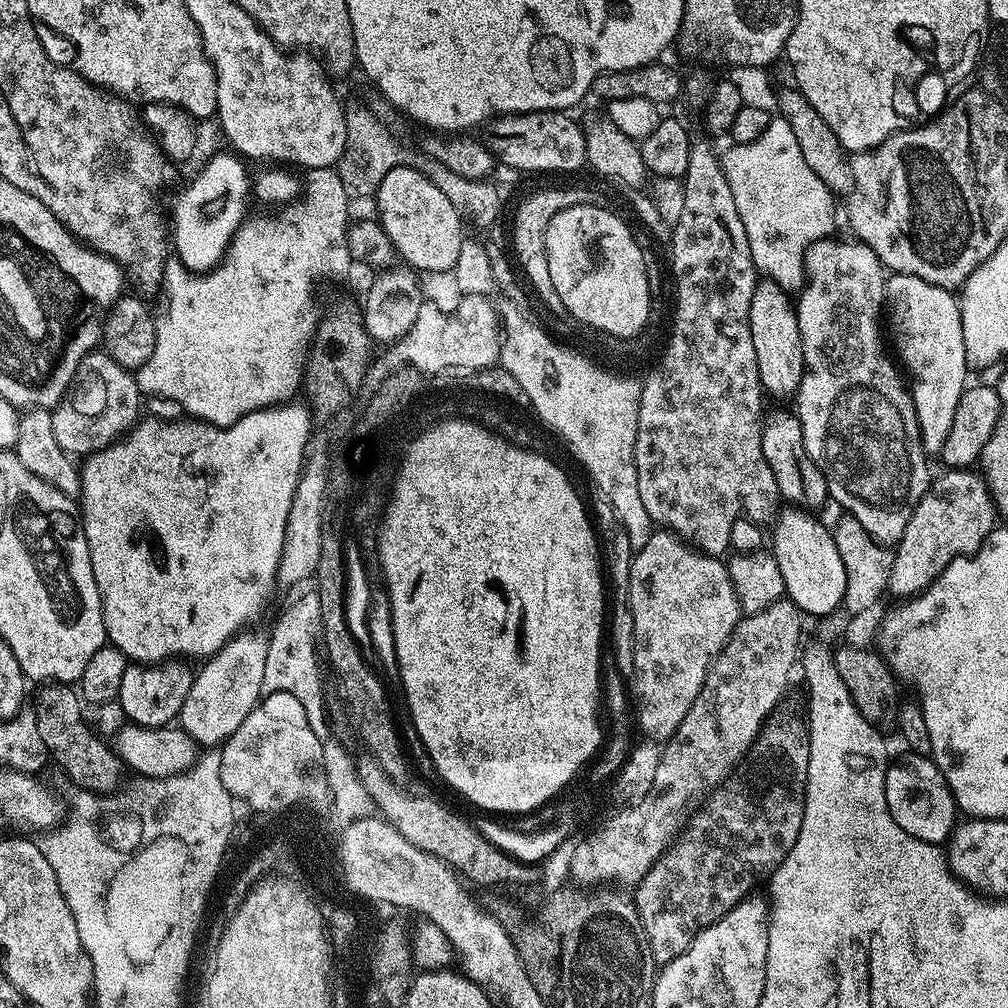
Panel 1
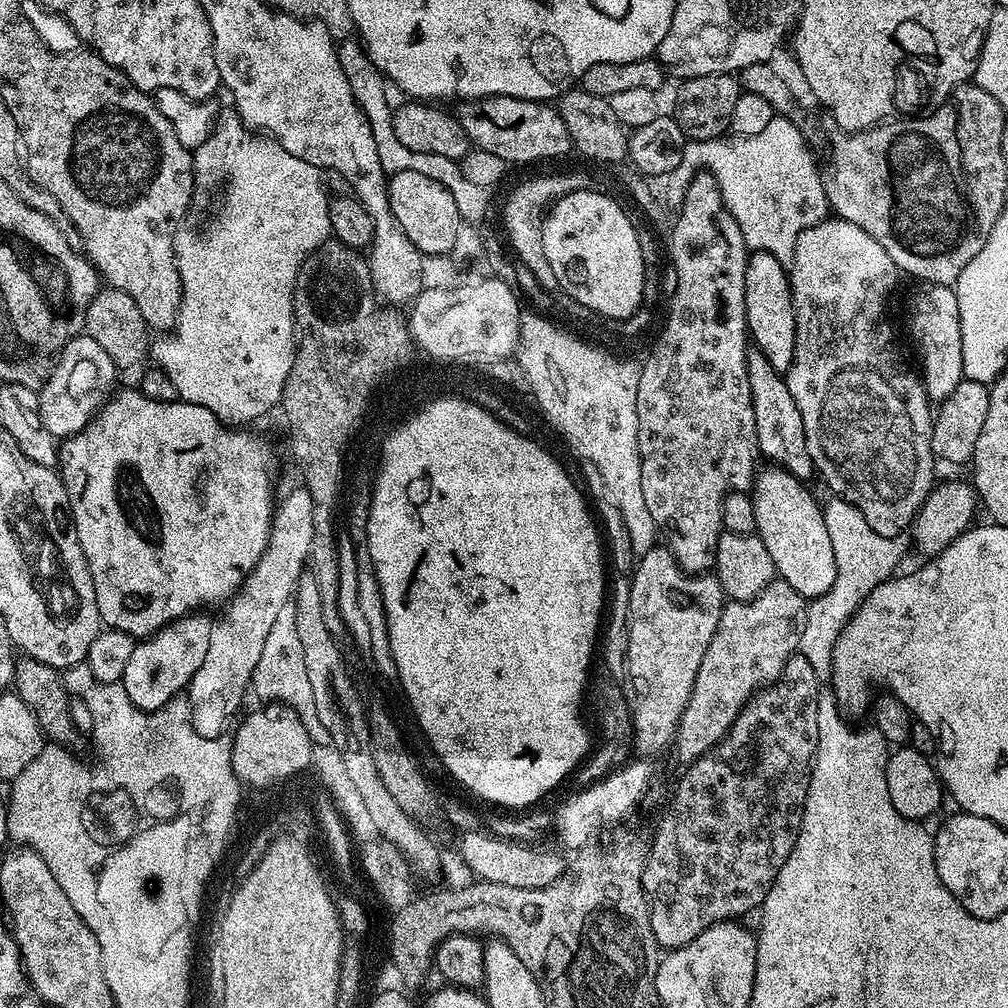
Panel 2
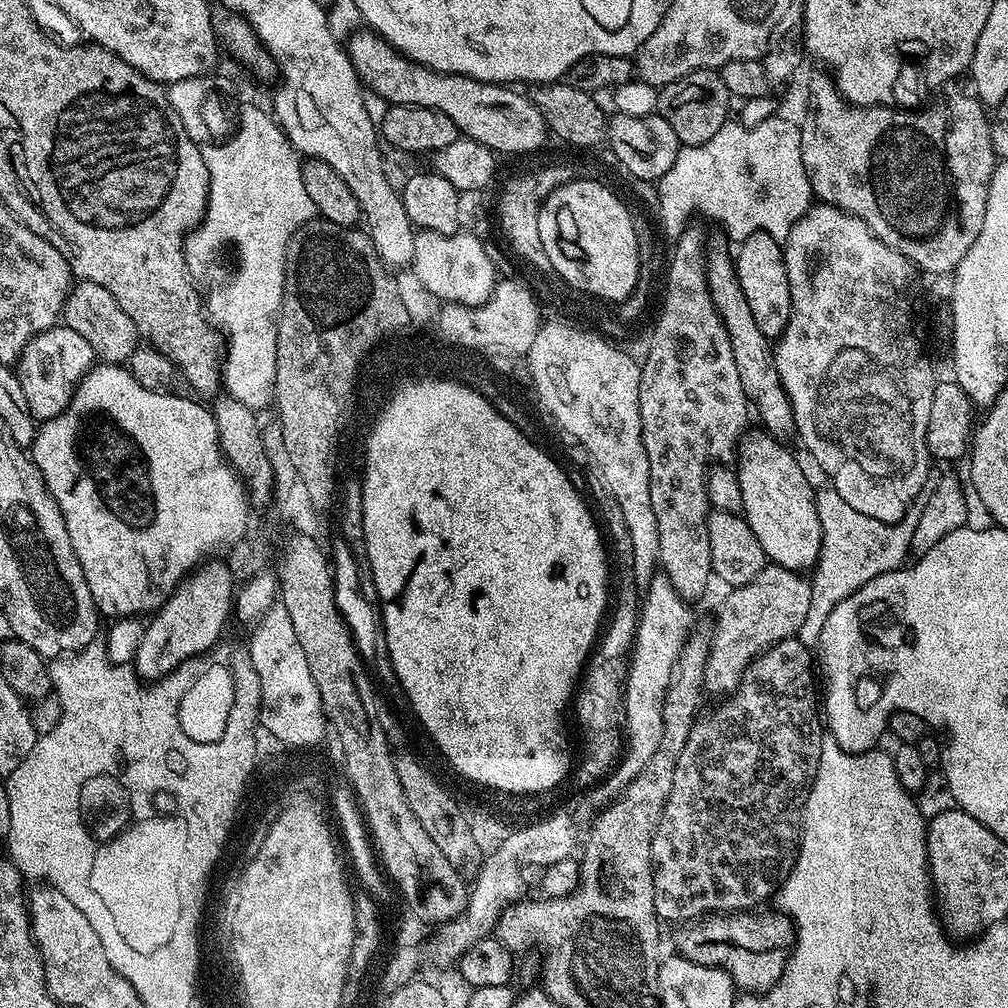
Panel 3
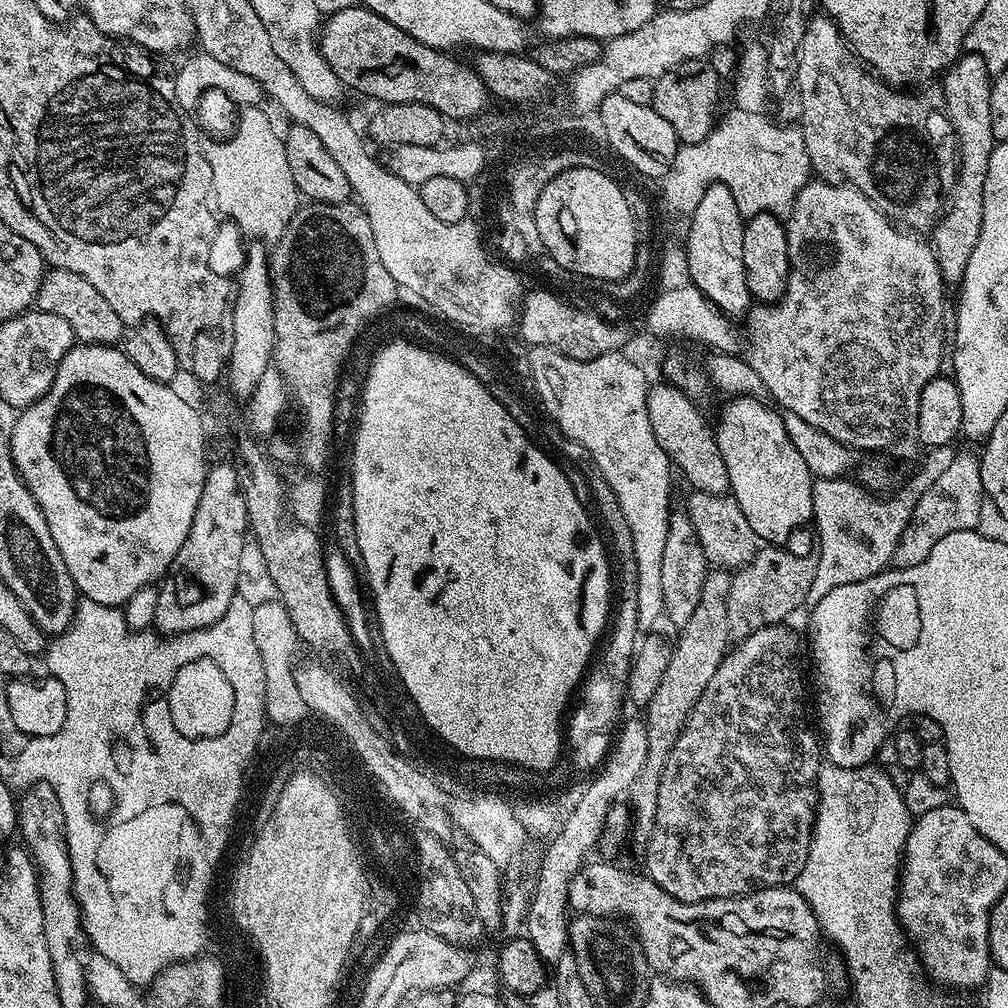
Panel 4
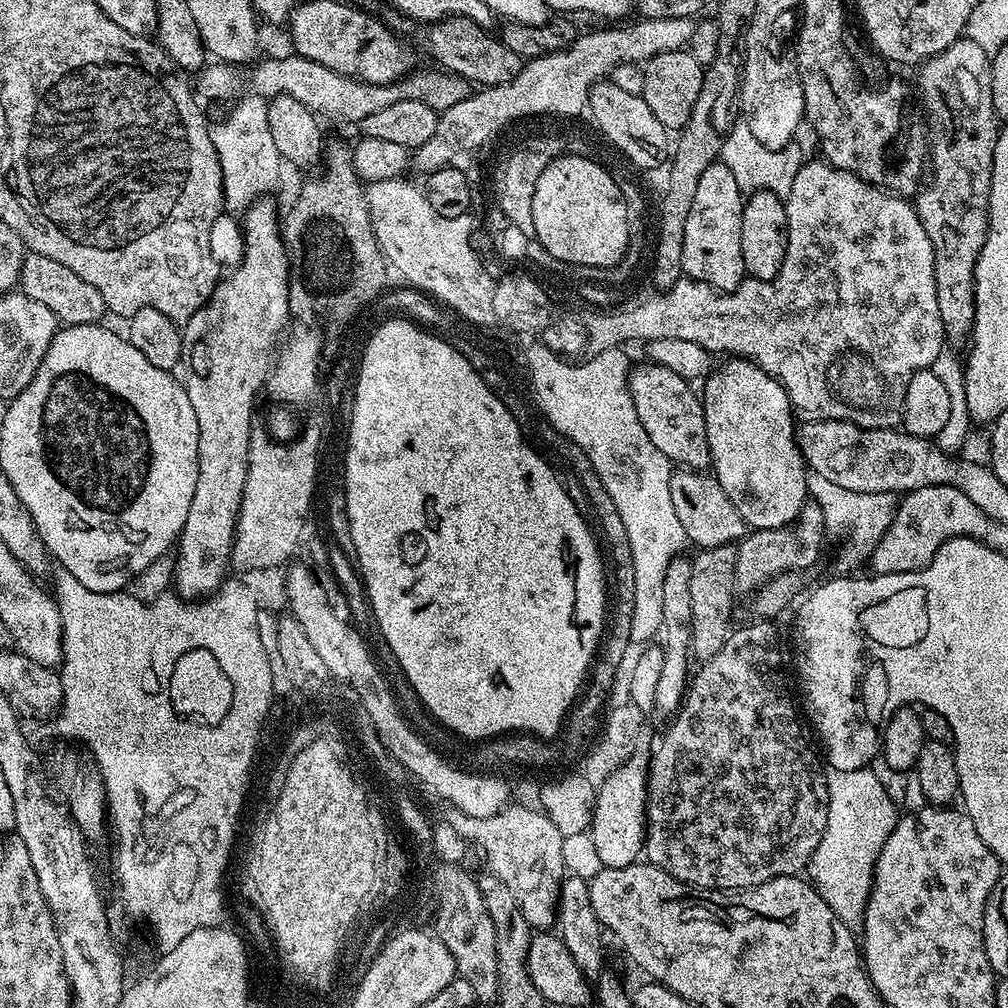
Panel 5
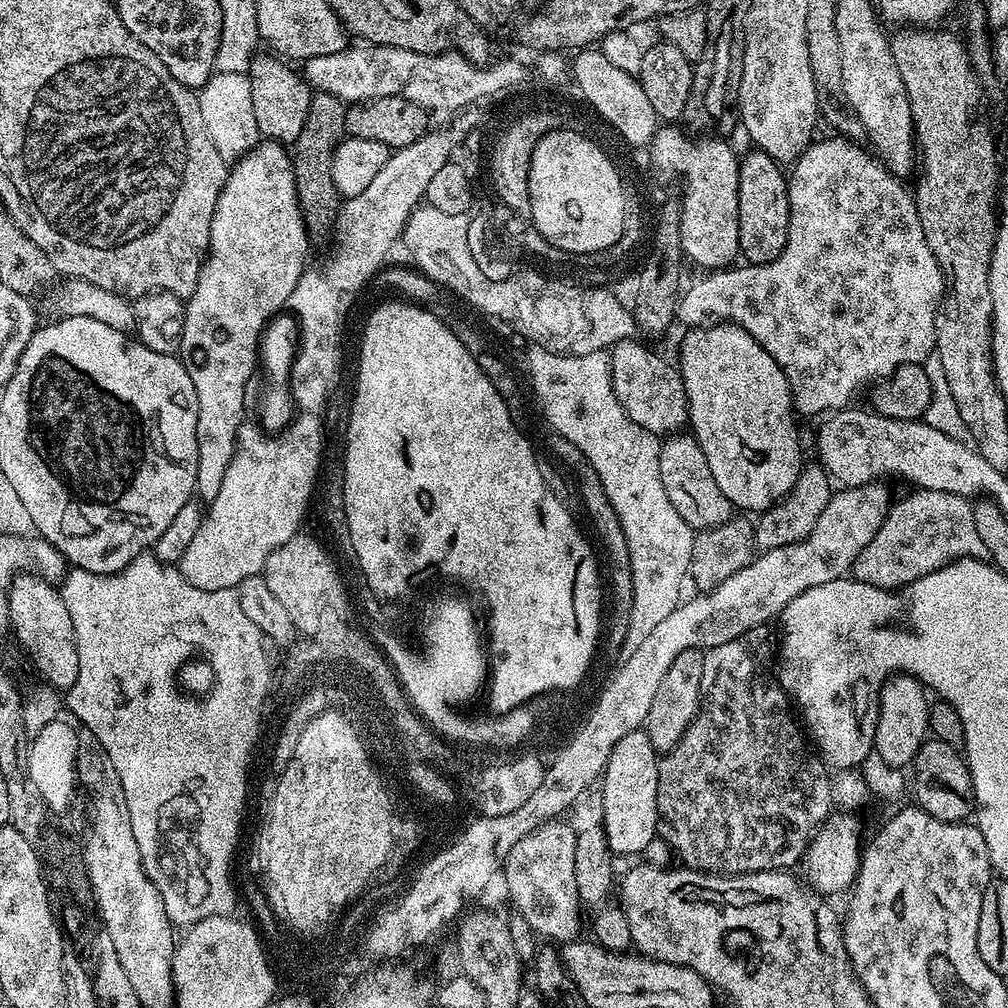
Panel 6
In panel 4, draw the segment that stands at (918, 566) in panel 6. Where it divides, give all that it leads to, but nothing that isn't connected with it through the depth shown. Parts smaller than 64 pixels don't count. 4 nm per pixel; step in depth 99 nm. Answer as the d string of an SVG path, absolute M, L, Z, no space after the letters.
M958 454L954 458L954 462L950 462L950 466L946 466L946 471L938 477L938 482L931 484L918 498L910 522L892 555L892 564L897 568L909 568L918 566L918 562L926 562L930 550L934 550L934 546L938 546L938 542L942 542L942 538L946 538L946 534L973 531L977 527L976 523L980 520L980 511L983 510L984 504L986 508L984 487L980 481L979 459L975 455Z

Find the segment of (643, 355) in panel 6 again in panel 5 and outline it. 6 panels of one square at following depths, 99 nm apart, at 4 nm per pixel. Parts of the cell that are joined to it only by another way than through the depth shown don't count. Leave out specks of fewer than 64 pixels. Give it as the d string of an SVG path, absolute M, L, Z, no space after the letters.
M645 362L631 369L628 374L628 389L630 398L634 398L634 410L638 410L638 422L642 422L642 430L666 454L666 458L672 461L673 465L683 466L685 468L695 468L704 470L711 465L712 455L710 446L706 442L706 418L704 417L704 405L701 397L698 395L689 381L679 377L673 370L667 369L666 366L658 365L653 362Z

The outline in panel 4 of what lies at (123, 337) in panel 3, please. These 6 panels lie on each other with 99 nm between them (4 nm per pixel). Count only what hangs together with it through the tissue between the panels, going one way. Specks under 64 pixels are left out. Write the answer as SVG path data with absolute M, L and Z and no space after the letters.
M49 267L45 271L44 281L36 295L35 307L46 314L58 314L58 318L70 322L73 337L86 344L116 346L121 343L126 332L122 318L118 318L118 313L106 303L106 298L102 298L102 294L98 294L98 290L94 290L94 286L90 286L82 274L70 274L70 270Z

